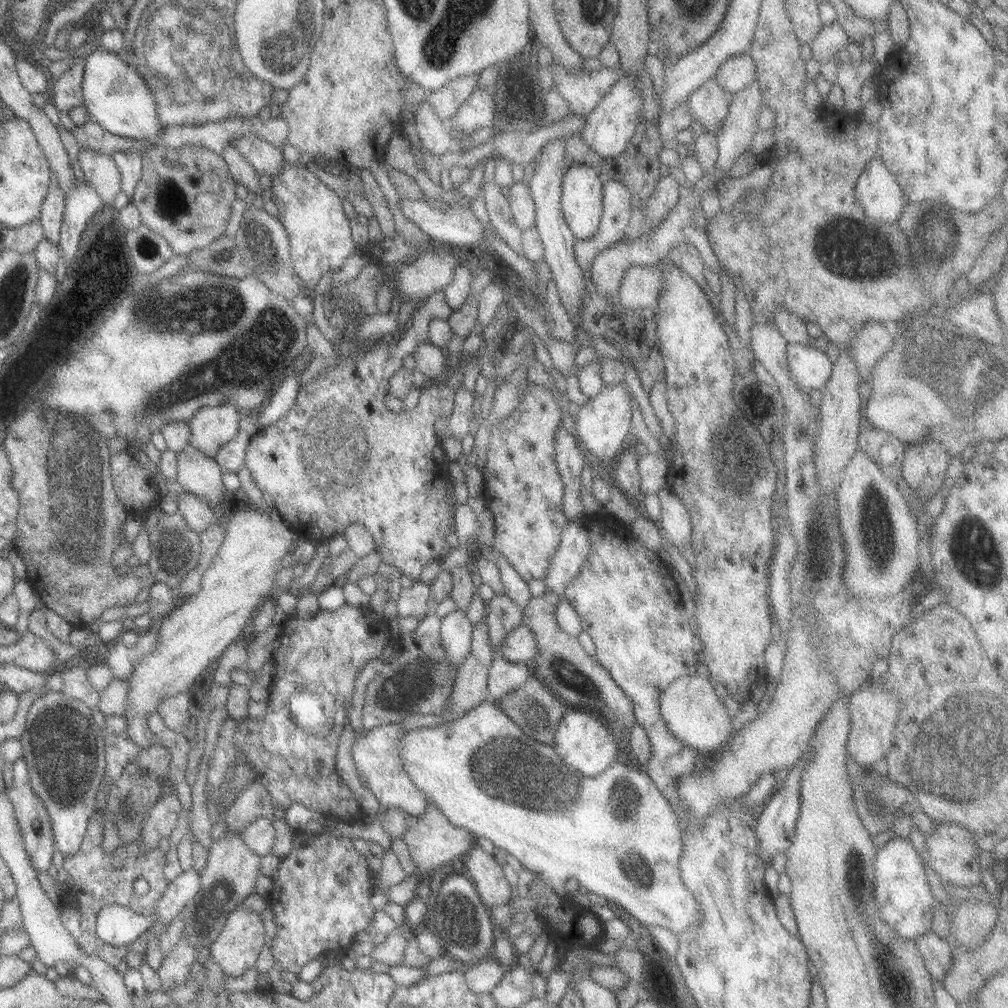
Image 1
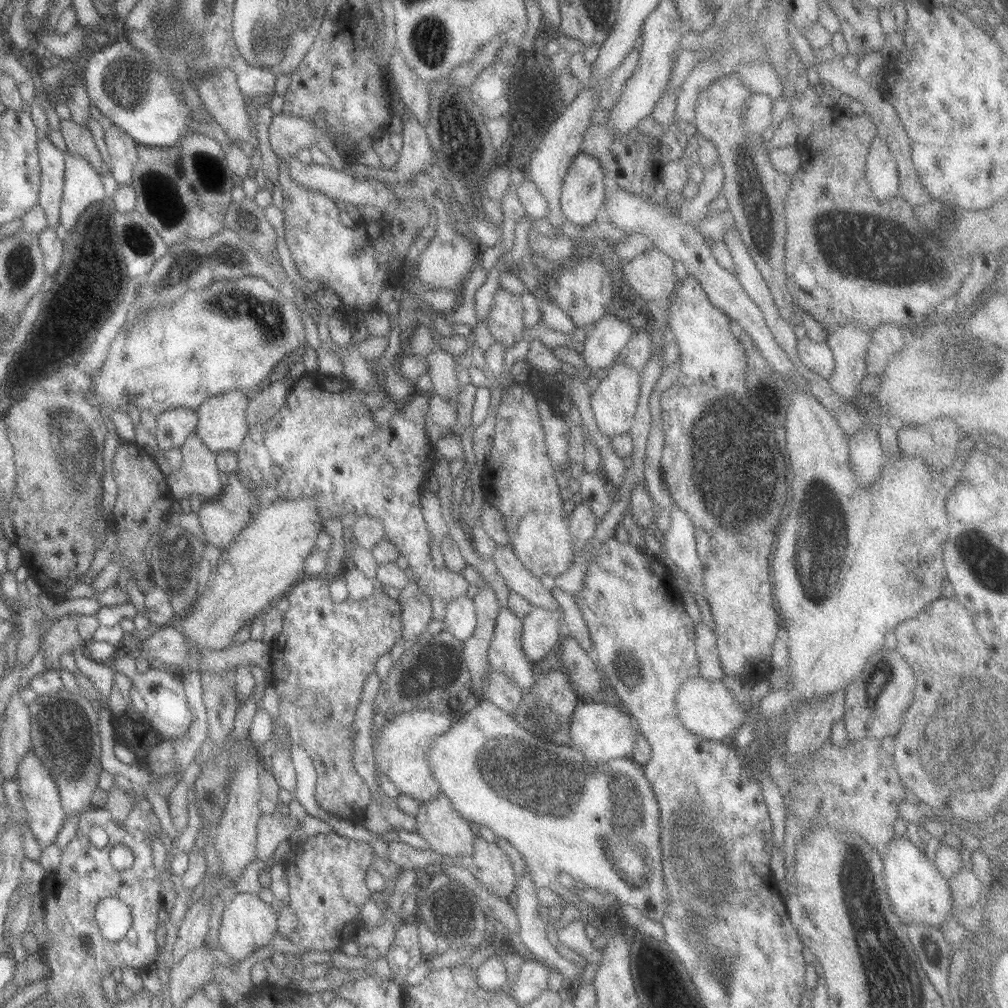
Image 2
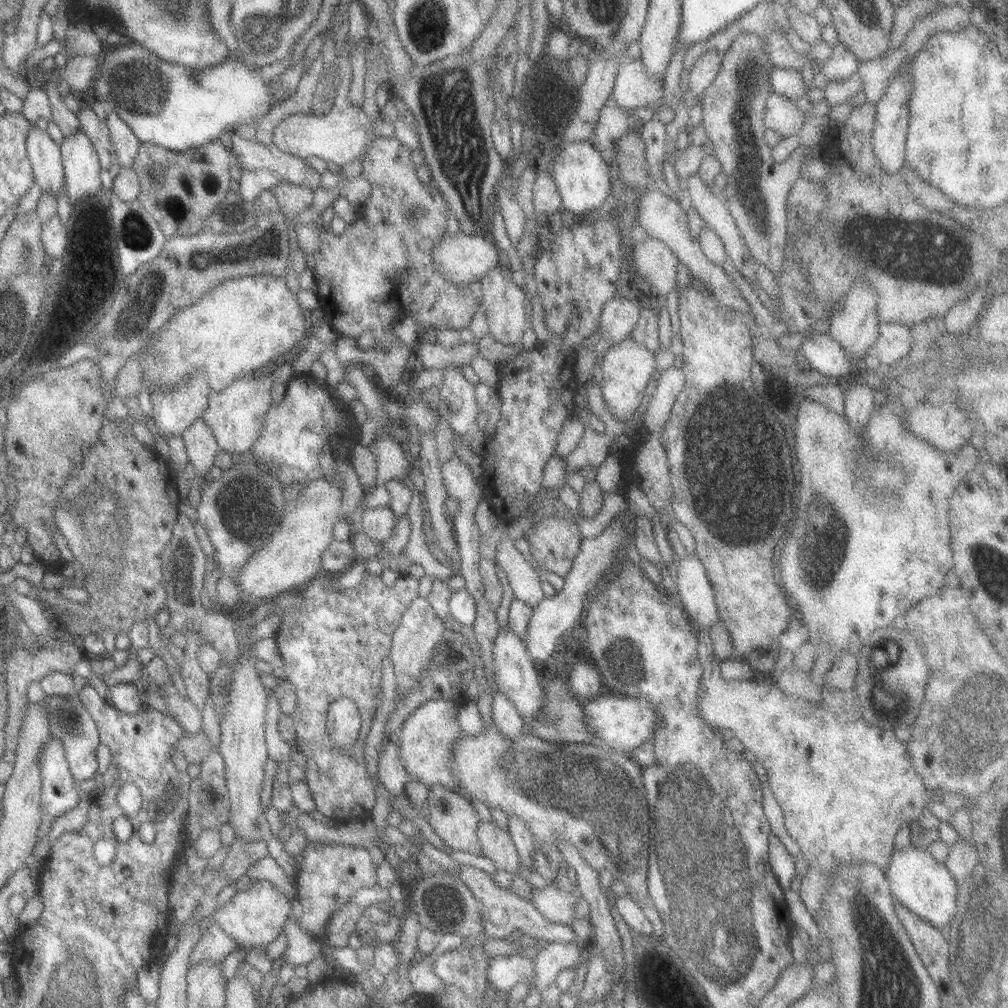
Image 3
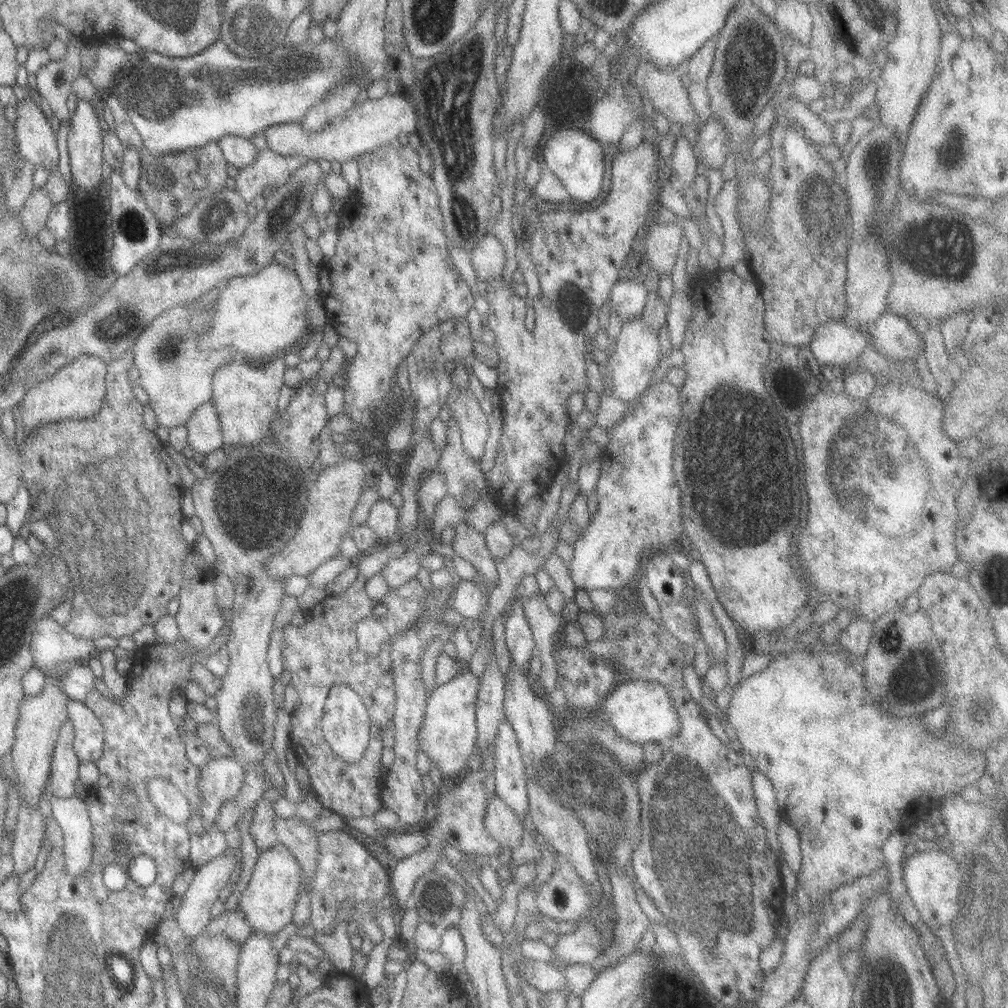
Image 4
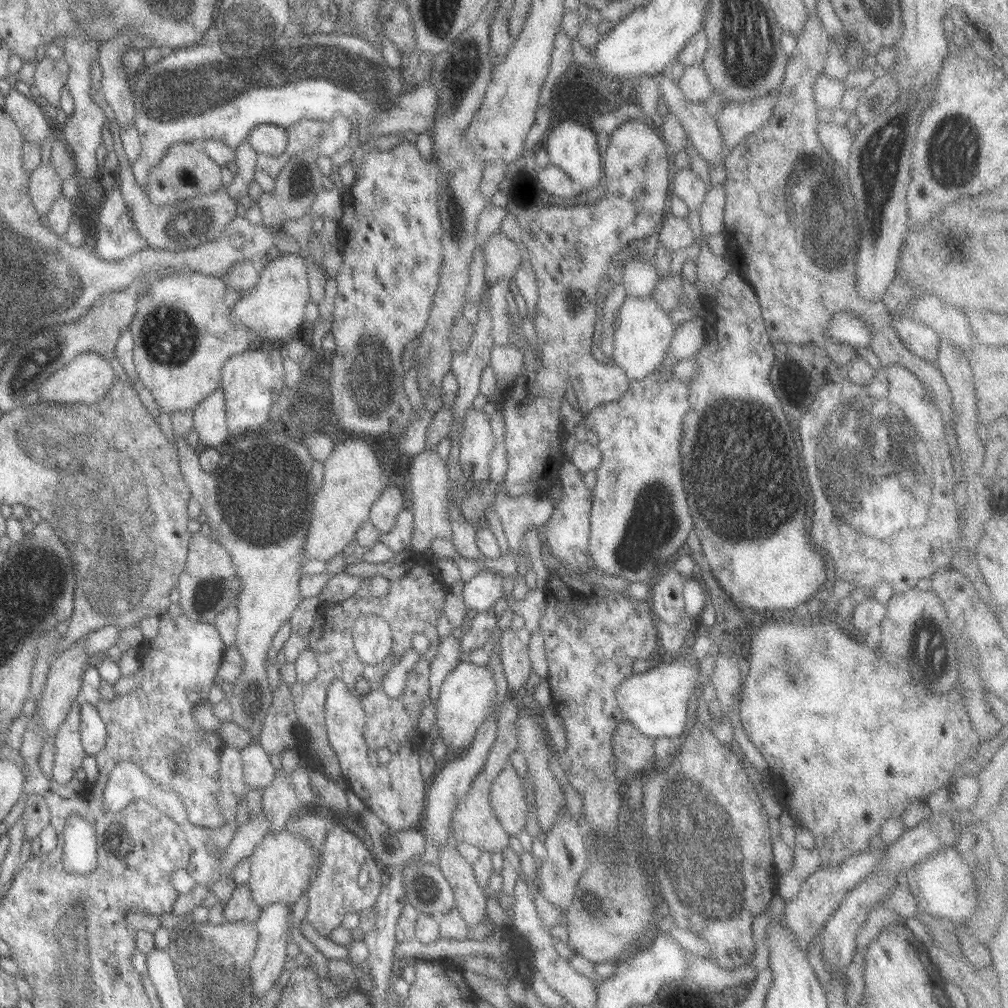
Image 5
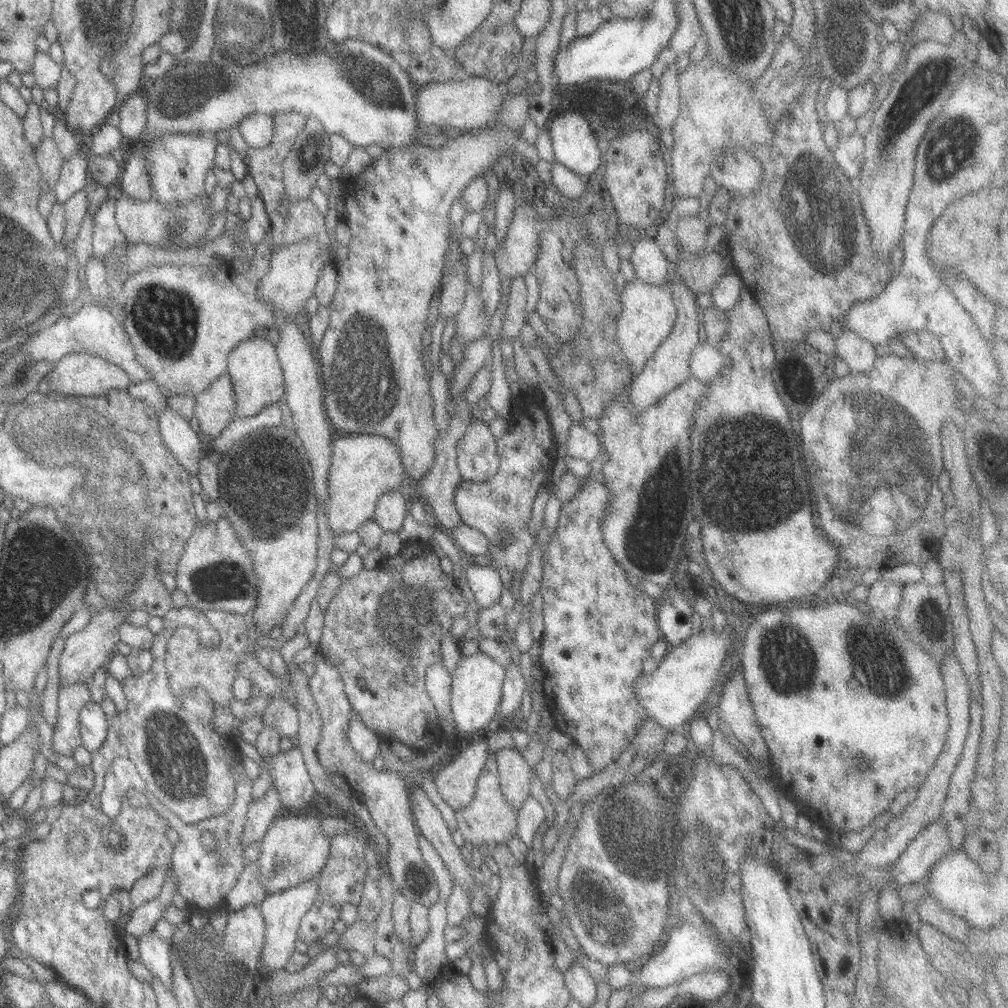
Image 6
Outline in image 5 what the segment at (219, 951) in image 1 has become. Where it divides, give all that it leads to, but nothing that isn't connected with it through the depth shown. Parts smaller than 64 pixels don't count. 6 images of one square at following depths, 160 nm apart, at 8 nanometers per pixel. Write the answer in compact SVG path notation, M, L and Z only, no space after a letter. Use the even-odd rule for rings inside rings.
M285 828L268 831L255 845L247 859L250 869L246 885L249 888L251 900L260 910L276 902L291 908L300 894L308 887L311 867L317 864L306 839L299 838L293 831Z

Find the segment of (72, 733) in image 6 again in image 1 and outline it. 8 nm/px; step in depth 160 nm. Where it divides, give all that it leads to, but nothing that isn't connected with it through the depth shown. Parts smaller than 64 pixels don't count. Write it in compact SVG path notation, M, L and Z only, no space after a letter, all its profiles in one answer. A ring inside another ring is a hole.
M18 758L12 762L12 780L9 788L3 793L7 795L9 803L14 810L14 817L23 839L24 851L27 853L31 866L35 872L45 872L51 866L51 856L54 852L54 842L51 836L51 825L47 811L43 808L41 801L33 795L33 789L29 786L29 777L25 761Z

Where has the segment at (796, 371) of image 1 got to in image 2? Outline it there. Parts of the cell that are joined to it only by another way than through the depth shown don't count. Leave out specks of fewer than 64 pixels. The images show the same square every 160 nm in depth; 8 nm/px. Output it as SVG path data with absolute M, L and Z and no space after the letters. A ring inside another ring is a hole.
M806 336L796 339L796 355L799 362L822 379L828 379L832 373L834 362L831 351L825 342L815 342Z

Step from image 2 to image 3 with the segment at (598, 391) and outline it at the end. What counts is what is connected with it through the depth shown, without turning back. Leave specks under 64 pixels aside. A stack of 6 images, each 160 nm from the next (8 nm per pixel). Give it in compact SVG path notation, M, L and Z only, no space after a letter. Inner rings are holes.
M628 335L621 342L609 347L600 363L602 370L600 391L605 408L615 420L626 420L636 412L635 409L643 398L643 390L655 369L654 355Z

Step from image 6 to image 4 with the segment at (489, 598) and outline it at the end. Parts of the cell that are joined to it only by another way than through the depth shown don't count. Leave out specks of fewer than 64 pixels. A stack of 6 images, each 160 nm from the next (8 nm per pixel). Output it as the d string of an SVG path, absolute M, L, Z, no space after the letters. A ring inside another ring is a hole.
M461 579L455 586L449 608L458 612L463 619L476 619L480 610L485 607L484 598L481 593L481 584Z

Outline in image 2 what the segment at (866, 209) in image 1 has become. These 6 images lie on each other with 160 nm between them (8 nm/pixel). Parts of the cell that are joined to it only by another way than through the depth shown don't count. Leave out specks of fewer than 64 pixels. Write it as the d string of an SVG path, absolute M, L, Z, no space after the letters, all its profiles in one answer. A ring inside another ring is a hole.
M876 134L868 146L864 160L867 186L879 202L892 200L897 194L898 179L886 142Z

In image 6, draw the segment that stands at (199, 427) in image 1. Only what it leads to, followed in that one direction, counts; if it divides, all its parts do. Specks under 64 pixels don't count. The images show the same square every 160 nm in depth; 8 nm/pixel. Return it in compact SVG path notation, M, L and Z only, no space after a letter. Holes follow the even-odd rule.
M260 333L250 336L229 351L226 358L226 373L231 381L235 417L255 416L263 407L280 401L284 396L282 372L275 347Z

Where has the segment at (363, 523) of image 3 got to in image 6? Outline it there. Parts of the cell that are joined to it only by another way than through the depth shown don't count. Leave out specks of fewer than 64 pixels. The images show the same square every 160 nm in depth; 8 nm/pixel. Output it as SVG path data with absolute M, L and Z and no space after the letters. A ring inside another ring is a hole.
M395 488L380 495L374 510L371 521L377 524L382 532L397 533L407 512L407 506L405 498Z

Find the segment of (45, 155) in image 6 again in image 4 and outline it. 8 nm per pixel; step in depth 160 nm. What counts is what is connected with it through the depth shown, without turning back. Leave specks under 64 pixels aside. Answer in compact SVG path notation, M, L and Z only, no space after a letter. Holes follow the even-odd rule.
M43 188L34 189L27 195L17 214L20 220L20 230L26 238L32 238L32 236L37 238L36 234L44 227L52 206Z

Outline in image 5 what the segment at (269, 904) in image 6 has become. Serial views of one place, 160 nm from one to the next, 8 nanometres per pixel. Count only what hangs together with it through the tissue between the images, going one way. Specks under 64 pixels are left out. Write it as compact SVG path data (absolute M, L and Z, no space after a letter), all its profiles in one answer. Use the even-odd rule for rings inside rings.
M276 902L261 908L259 916L254 922L254 927L257 931L257 942L253 956L248 962L248 976L249 983L251 983L252 999L259 999L259 996L267 993L269 989L276 985L278 976L283 970L283 964L287 960L285 949L287 940L290 939L290 932L287 930L290 918L290 908Z

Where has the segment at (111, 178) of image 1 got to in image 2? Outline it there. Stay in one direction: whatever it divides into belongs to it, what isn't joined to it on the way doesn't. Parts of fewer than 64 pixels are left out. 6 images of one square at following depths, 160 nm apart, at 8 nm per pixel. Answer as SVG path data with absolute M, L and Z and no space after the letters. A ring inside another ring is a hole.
M65 120L60 122L60 130L66 152L84 158L85 162L88 162L97 171L97 175L101 176L108 173L107 167L95 148L91 133L85 126L71 120Z

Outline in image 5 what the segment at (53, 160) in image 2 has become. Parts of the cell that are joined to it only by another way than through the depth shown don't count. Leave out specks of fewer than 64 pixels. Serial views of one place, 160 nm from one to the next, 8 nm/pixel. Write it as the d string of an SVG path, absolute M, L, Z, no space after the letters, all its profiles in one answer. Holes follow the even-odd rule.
M14 88L5 95L4 110L15 126L18 126L22 139L31 144L40 146L52 129L55 129L52 122L44 115L44 109L34 102L34 99L25 98Z

